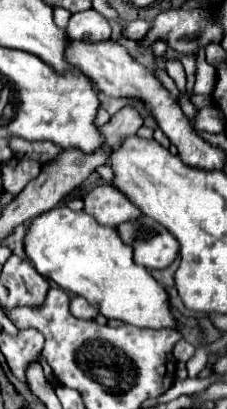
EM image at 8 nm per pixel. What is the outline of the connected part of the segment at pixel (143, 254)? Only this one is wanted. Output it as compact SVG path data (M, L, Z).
M152 218L126 222L118 232L134 248L134 262L148 270L168 268L180 252L180 242Z

